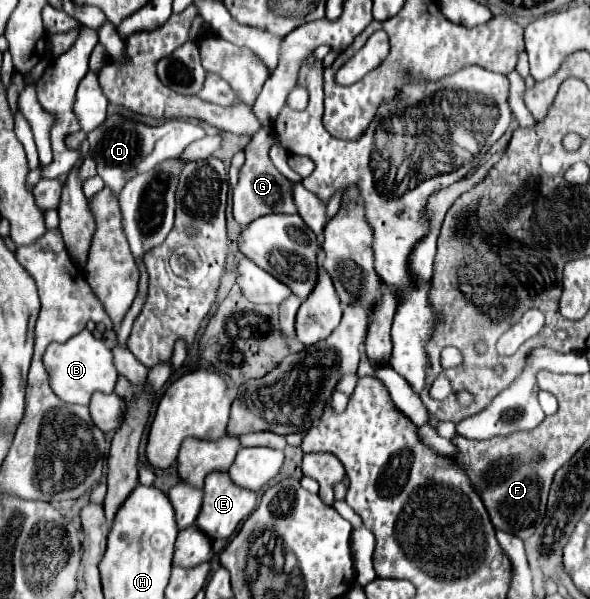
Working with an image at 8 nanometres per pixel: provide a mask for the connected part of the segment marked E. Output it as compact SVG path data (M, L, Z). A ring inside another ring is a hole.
M211 472L205 478L205 486L203 486L203 504L201 504L201 512L195 520L195 526L207 534L211 540L215 538L229 538L235 528L239 526L239 522L243 522L257 506L257 494L245 488L239 488L231 482L229 474L225 472Z

